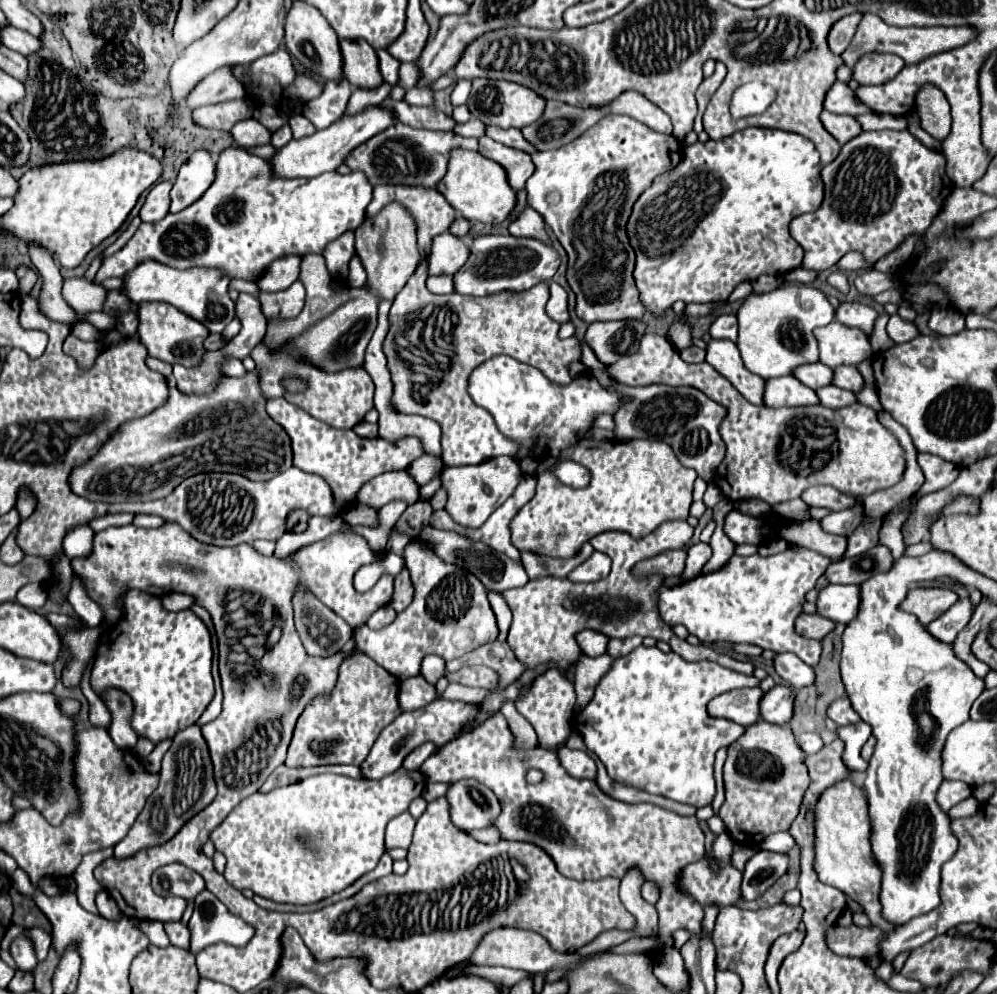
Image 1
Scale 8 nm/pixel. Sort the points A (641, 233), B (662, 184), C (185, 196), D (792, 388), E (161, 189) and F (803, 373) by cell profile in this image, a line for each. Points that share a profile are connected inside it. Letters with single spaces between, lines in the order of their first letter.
A B
C
D
E
F

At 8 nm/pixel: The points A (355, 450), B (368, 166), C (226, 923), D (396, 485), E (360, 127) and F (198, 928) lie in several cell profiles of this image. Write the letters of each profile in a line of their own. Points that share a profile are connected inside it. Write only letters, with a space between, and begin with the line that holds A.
A
B
C F
D
E

